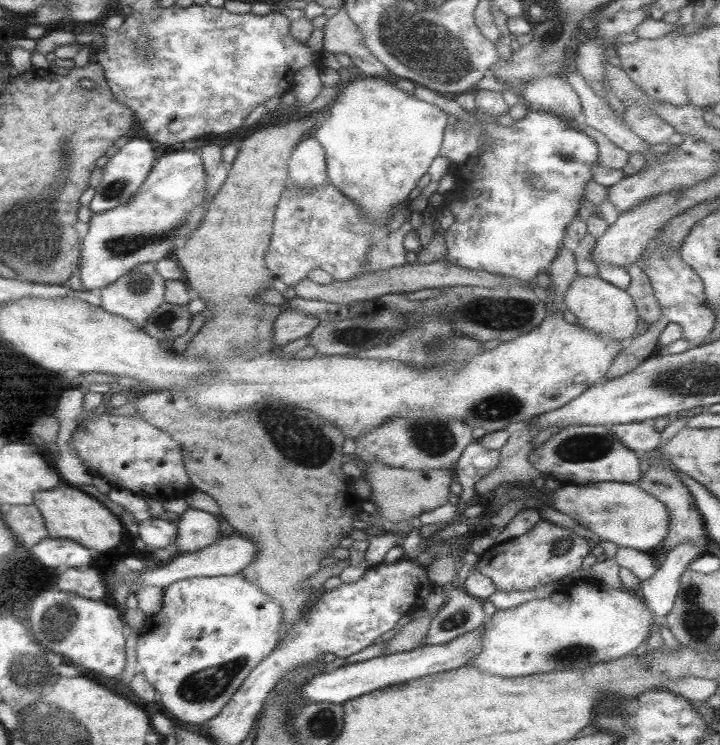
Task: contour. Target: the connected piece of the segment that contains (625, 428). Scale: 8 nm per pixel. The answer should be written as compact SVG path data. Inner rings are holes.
M644 420L631 424L616 424L608 426L616 440L633 453L641 457L653 451L660 442L660 433L653 427L653 420Z

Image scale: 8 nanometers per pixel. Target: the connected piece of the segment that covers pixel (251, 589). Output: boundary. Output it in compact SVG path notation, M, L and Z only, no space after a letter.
M240 575L233 576L215 576L215 577L194 577L184 580L177 580L169 584L163 589L162 603L158 608L158 611L151 615L149 622L144 629L138 633L137 642L135 645L135 660L138 666L137 672L140 672L145 680L153 686L157 694L159 704L163 706L163 710L173 720L177 720L179 724L201 724L213 716L217 716L217 712L221 710L225 702L231 698L233 692L241 686L241 682L245 680L245 676L257 666L265 658L269 656L270 652L273 652L279 638L279 630L281 622L281 608L269 600L268 596L265 596L260 588L257 588L256 584L253 584L247 580L244 580Z

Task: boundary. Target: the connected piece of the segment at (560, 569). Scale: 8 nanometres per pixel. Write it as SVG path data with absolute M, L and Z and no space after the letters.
M541 518L527 530L525 534L505 541L496 541L486 551L482 552L477 561L479 574L493 584L494 590L499 592L528 591L542 587L552 581L559 581L563 576L569 575L581 566L581 560L587 556L592 547L591 542L573 533L572 530L555 525L550 518Z

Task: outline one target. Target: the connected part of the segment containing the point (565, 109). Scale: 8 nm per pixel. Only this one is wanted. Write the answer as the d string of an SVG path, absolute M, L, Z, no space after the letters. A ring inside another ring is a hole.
M560 75L537 76L523 86L519 98L529 102L529 111L551 113L568 120L581 113L576 92Z

